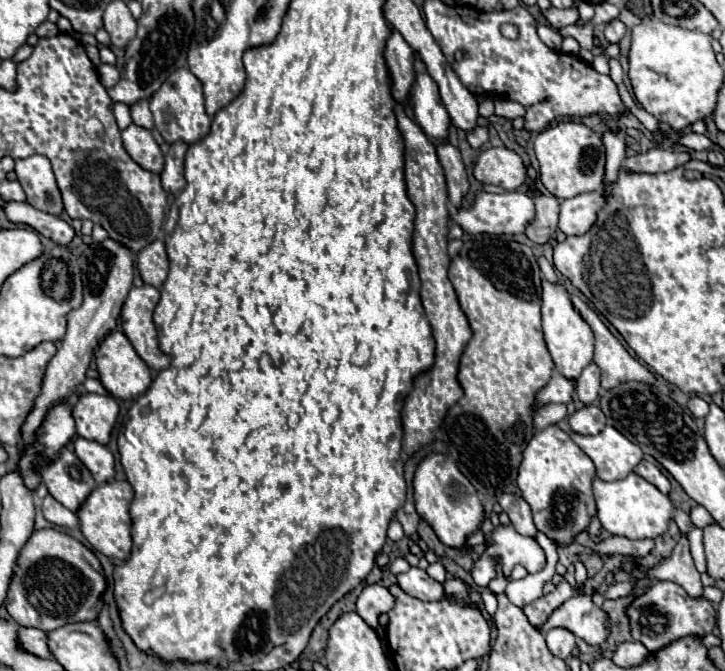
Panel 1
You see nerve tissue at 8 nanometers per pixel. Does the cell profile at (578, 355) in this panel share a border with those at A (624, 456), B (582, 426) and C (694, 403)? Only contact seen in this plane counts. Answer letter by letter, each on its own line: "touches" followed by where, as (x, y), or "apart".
A: apart
B: apart
C: apart

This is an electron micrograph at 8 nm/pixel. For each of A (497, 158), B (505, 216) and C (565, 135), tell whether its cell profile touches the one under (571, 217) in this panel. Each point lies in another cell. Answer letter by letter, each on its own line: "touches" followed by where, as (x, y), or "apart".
A: apart
B: apart
C: touches (581, 194)

